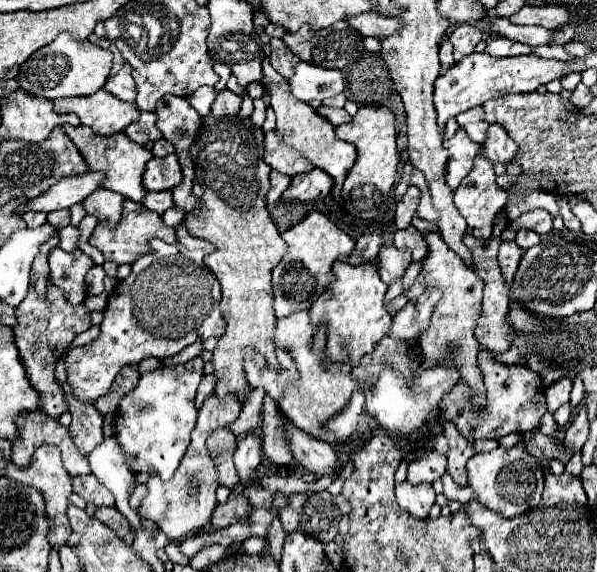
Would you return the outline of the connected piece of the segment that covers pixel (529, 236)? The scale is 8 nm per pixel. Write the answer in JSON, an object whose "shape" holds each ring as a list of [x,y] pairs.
{"shape":[[[520,229],[518,233],[516,233],[516,245],[520,245],[520,249],[522,251],[528,251],[530,247],[534,247],[534,245],[538,245],[542,239],[540,239],[540,235],[538,233],[534,233],[532,229]]]}

